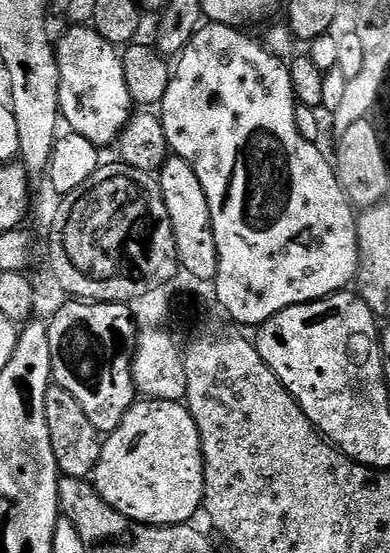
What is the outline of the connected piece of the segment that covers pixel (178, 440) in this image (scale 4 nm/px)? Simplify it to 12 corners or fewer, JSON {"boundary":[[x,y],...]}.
{"boundary":[[138,400],[91,480],[132,521],[184,525],[205,499],[199,427]]}

